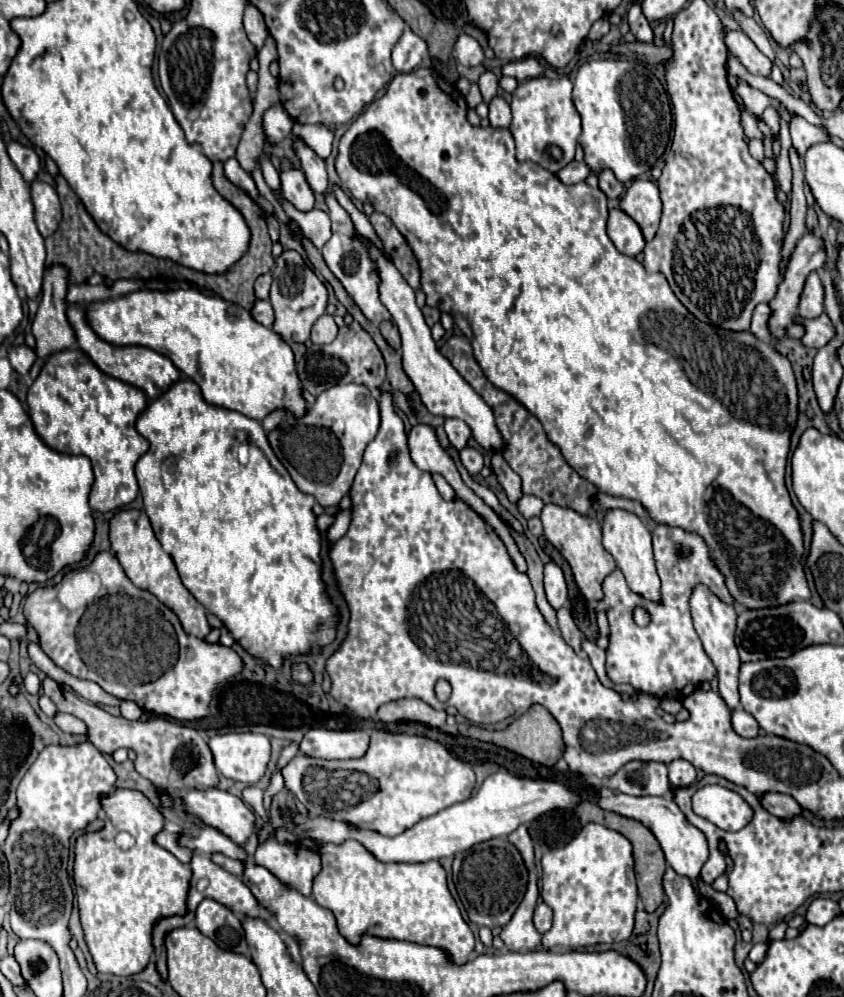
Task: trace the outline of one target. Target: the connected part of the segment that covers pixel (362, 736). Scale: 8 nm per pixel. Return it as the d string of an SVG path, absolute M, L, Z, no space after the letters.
M310 728L300 743L300 753L320 759L356 759L368 749L370 733L364 729Z

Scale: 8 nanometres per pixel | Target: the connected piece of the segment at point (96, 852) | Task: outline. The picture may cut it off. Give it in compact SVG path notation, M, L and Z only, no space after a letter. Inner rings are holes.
M116 789L114 793L108 793L108 795L102 795L102 807L104 807L104 813L106 813L106 827L102 831L96 831L96 833L86 833L82 837L78 837L76 841L76 861L74 861L74 881L76 881L76 897L78 897L78 907L80 907L80 919L82 919L82 927L84 927L84 935L86 935L86 941L88 941L88 949L94 957L94 963L98 967L98 971L102 973L112 973L112 975L134 975L134 973L140 973L146 969L148 961L150 961L150 955L154 953L154 945L152 945L152 929L154 925L164 919L164 917L174 917L174 915L180 915L180 913L186 913L188 907L186 907L186 899L188 899L188 885L190 885L190 877L192 877L192 871L190 867L182 865L172 853L168 853L166 849L162 849L160 845L156 845L154 837L164 829L164 817L162 813L150 803L150 799L140 793L140 791L134 791L134 789ZM120 831L128 831L134 839L136 839L136 845L128 851L116 847L116 835Z

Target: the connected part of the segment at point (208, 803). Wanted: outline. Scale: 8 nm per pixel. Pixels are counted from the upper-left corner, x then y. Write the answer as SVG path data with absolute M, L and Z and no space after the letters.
M192 789L182 797L182 807L188 815L218 829L238 845L244 845L254 829L254 813L228 791Z

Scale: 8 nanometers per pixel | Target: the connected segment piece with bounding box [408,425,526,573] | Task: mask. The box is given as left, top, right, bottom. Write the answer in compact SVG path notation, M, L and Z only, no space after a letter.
M416 425L416 427L412 427L412 431L410 431L410 435L408 435L408 449L410 449L410 457L412 457L412 461L414 461L414 465L418 467L418 469L422 469L422 471L430 471L430 473L440 473L440 475L444 475L444 479L450 483L450 487L454 489L454 493L456 493L456 499L462 499L466 505L470 505L488 525L492 525L492 529L498 533L498 537L502 539L502 543L506 545L506 549L508 549L508 553L510 553L510 557L512 557L512 561L514 561L514 565L516 565L516 569L518 571L522 571L522 573L526 573L526 561L524 561L524 557L520 555L520 551L518 551L518 547L516 547L516 541L512 539L512 535L508 533L508 529L506 529L506 525L500 521L500 517L494 513L494 509L490 509L470 487L466 487L466 483L462 481L462 477L460 477L460 471L458 471L458 467L454 465L454 461L452 461L452 457L440 447L440 443L438 443L438 439L436 439L436 433L434 433L434 429L432 427L428 427L428 425Z

